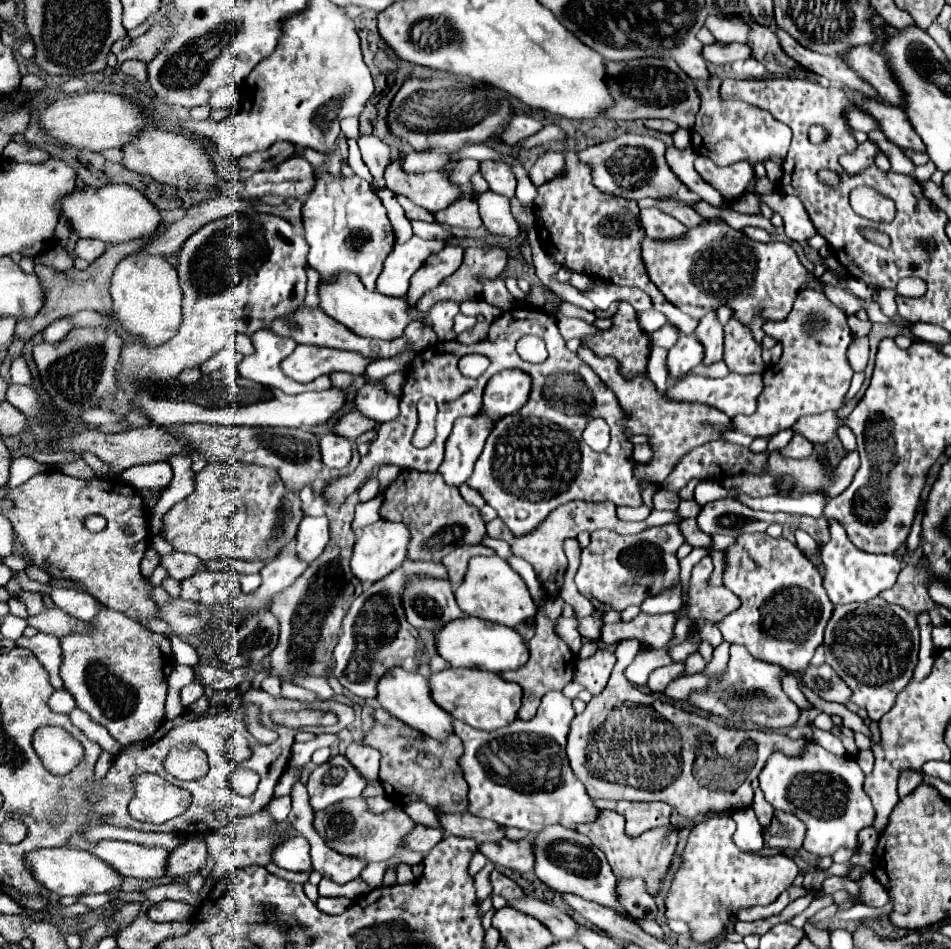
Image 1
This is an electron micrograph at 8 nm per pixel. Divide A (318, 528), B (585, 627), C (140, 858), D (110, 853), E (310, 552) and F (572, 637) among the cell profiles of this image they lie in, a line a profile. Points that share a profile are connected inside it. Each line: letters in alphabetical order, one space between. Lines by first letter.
A E
B
C D
F

